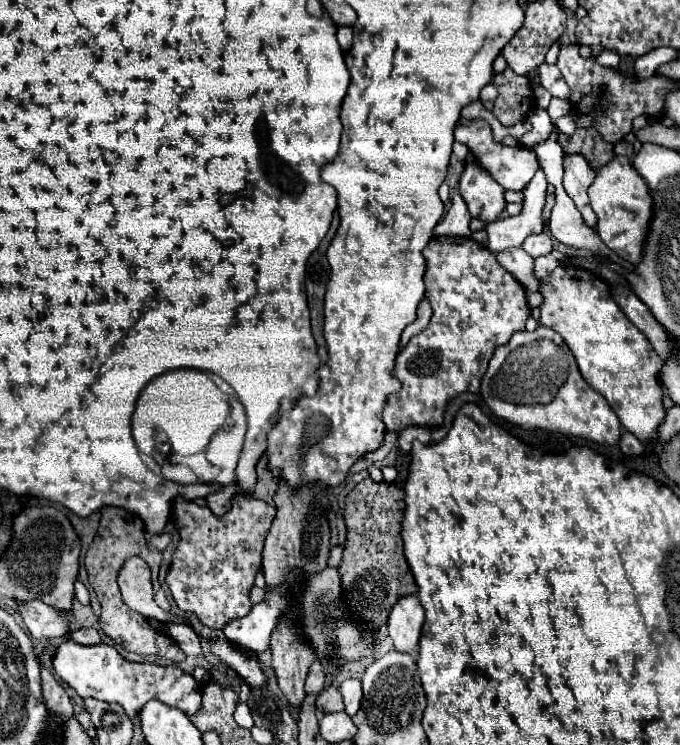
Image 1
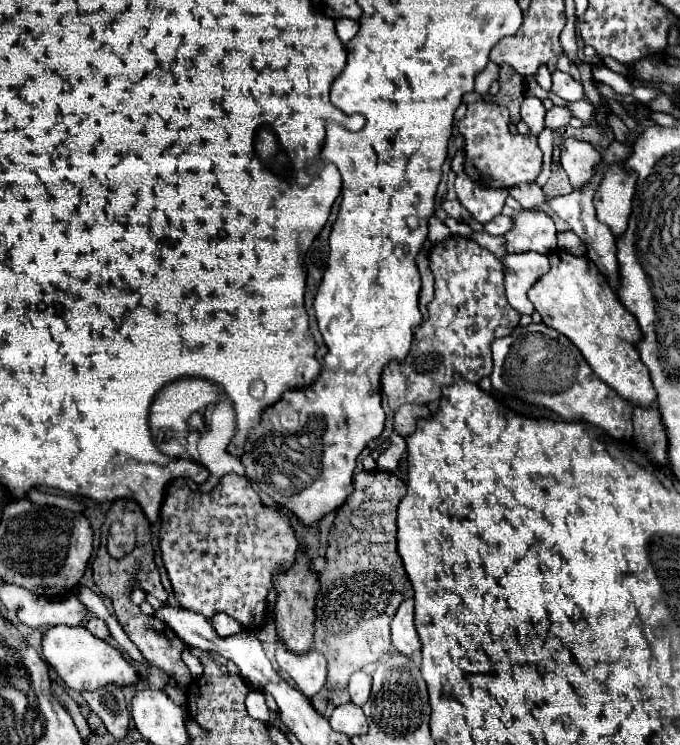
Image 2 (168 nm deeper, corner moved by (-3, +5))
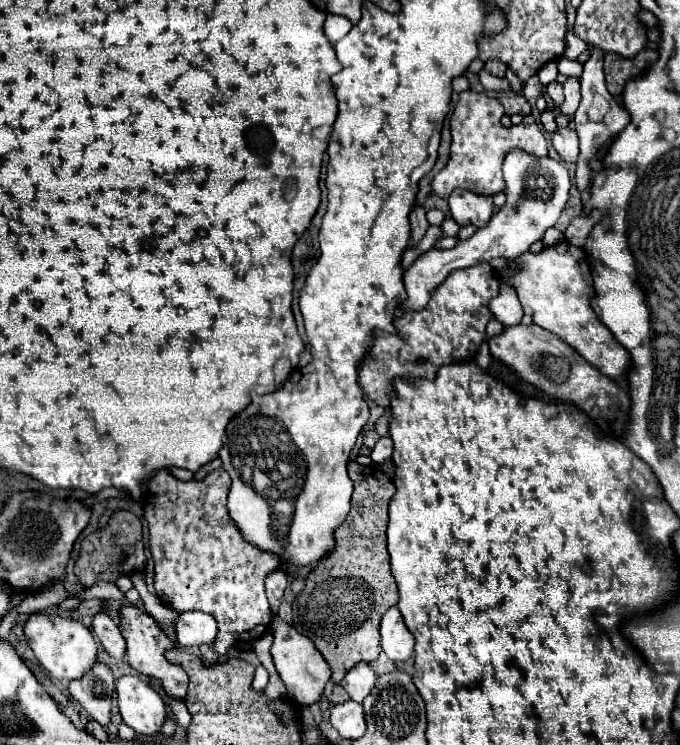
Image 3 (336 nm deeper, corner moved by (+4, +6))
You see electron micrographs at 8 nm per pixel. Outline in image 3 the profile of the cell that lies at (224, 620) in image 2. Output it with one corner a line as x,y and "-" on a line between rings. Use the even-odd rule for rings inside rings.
202,611
182,613
182,617
176,623
178,645
192,646
202,645
202,643
212,645
218,631
216,627
218,623
208,613
202,613

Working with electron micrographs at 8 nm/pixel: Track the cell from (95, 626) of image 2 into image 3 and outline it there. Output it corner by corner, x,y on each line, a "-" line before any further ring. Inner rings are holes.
98,613
92,619
92,631
94,635
100,639
100,643
104,645
104,649
116,657
116,659
124,659
124,651
126,651
126,641
118,629
118,625
106,615
106,613

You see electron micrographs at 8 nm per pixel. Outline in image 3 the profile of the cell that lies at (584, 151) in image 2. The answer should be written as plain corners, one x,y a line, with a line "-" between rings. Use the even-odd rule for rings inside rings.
558,129
552,135
552,143
554,149
558,151
560,159
564,159
566,163
574,163
578,157
578,135
572,129

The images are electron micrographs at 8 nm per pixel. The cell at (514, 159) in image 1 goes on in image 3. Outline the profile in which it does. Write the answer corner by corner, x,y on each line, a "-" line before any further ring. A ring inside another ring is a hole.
464,91
460,93
460,101
450,115
450,133
452,133
452,147
450,147
450,161
446,169
442,169
432,181
432,193
440,197
448,197
454,189
464,187
478,195
494,195
506,189
506,181
502,177
502,161
510,149
522,149
532,157
546,157
546,139
542,129
538,127
534,115
524,115
520,125
510,129
502,127
502,105
498,99
492,99
482,93

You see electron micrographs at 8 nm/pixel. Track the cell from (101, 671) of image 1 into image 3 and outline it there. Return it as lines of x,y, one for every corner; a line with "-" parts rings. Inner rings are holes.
32,615
24,625
24,633
40,665
58,681
74,681
84,677
98,659
98,643
94,641
90,629
76,619
64,619
58,615

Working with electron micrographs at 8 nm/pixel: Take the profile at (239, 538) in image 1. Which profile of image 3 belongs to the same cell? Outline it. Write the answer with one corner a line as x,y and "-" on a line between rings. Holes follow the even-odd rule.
160,469
148,483
148,495
144,501
144,517
150,529
150,551
154,557
154,587
166,605
174,611
204,611
216,617
218,633
214,651
226,655
226,651
238,643
252,643
260,639
272,621
272,611
264,593
264,581
268,573
280,569
280,557
276,553
260,551
256,545
244,541
234,521
230,521
226,501
230,491
230,475
224,469
216,469
202,481
180,481
172,473

